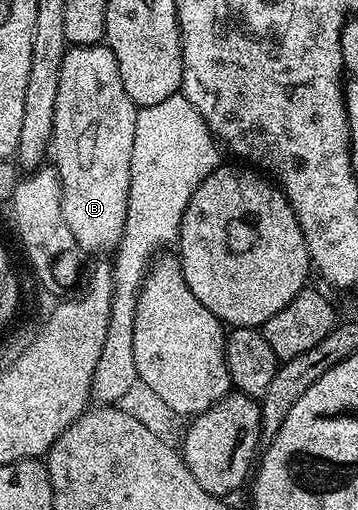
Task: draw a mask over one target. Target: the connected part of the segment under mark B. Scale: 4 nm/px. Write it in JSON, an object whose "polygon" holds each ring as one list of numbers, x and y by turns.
{"polygon":[[104,43,92,44,86,48,78,48,76,46,70,47,65,53,63,58,63,70,59,70,59,90,55,94,55,126,53,127,53,143,51,145,51,164,52,167,57,170,57,177,61,180,61,210,63,212,63,218,67,222,67,226,71,230,71,234,75,236,75,242,82,253,89,254,89,252,106,252,106,254,112,253,116,249,117,243,121,241,121,235,123,234,123,226,125,225,125,219,127,218,127,194,129,193,129,183,131,182,131,146,135,146,135,118,137,117,139,109,136,104,131,102,131,98,127,98,127,90,123,90,123,82,119,78,119,66,115,62,113,52]]}

